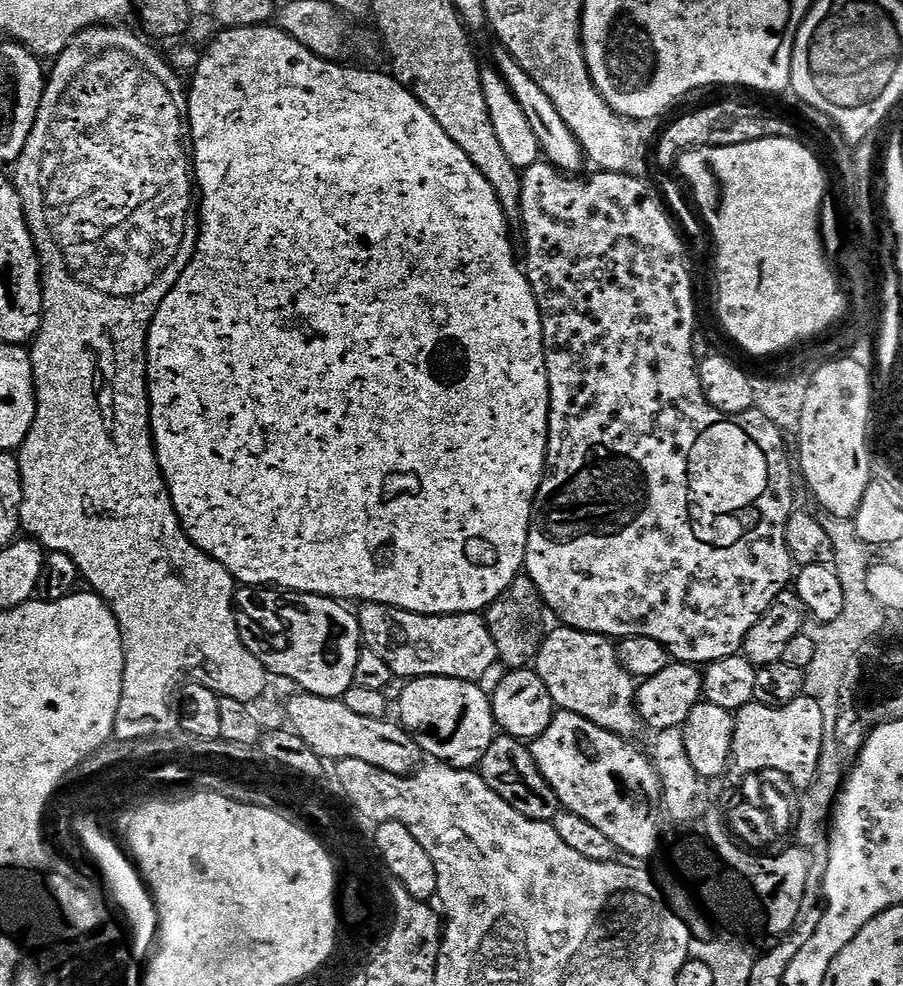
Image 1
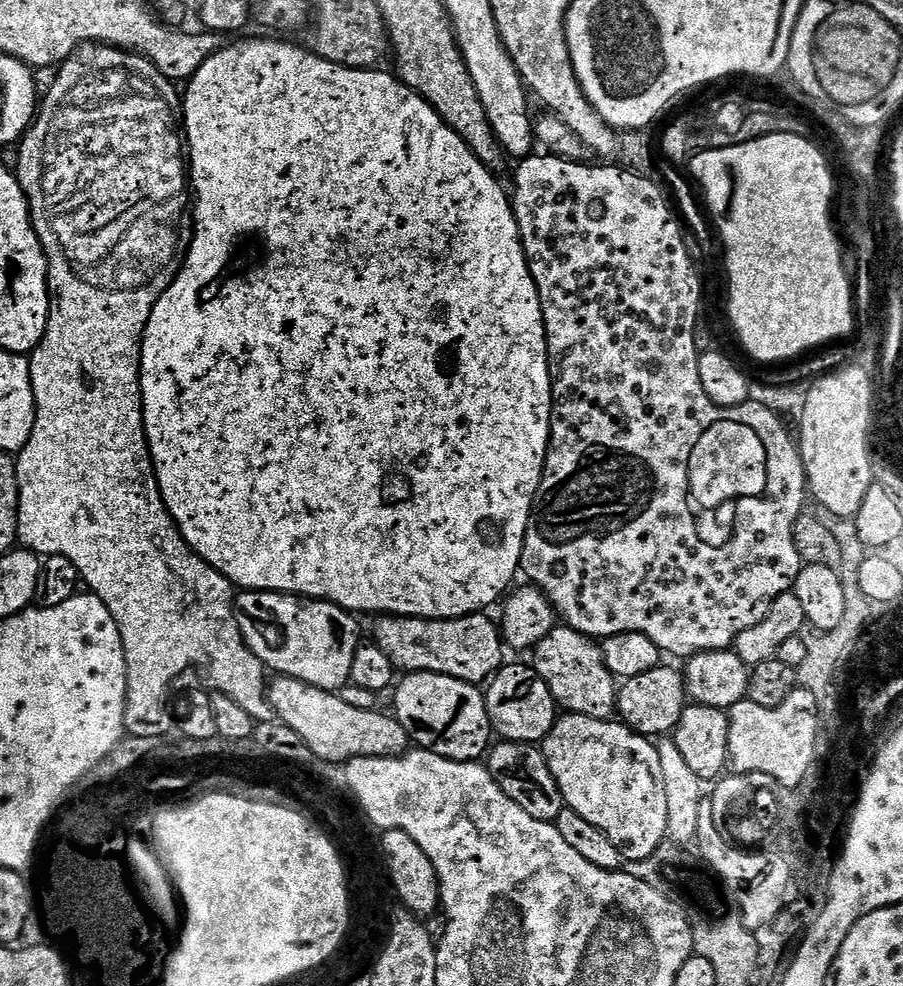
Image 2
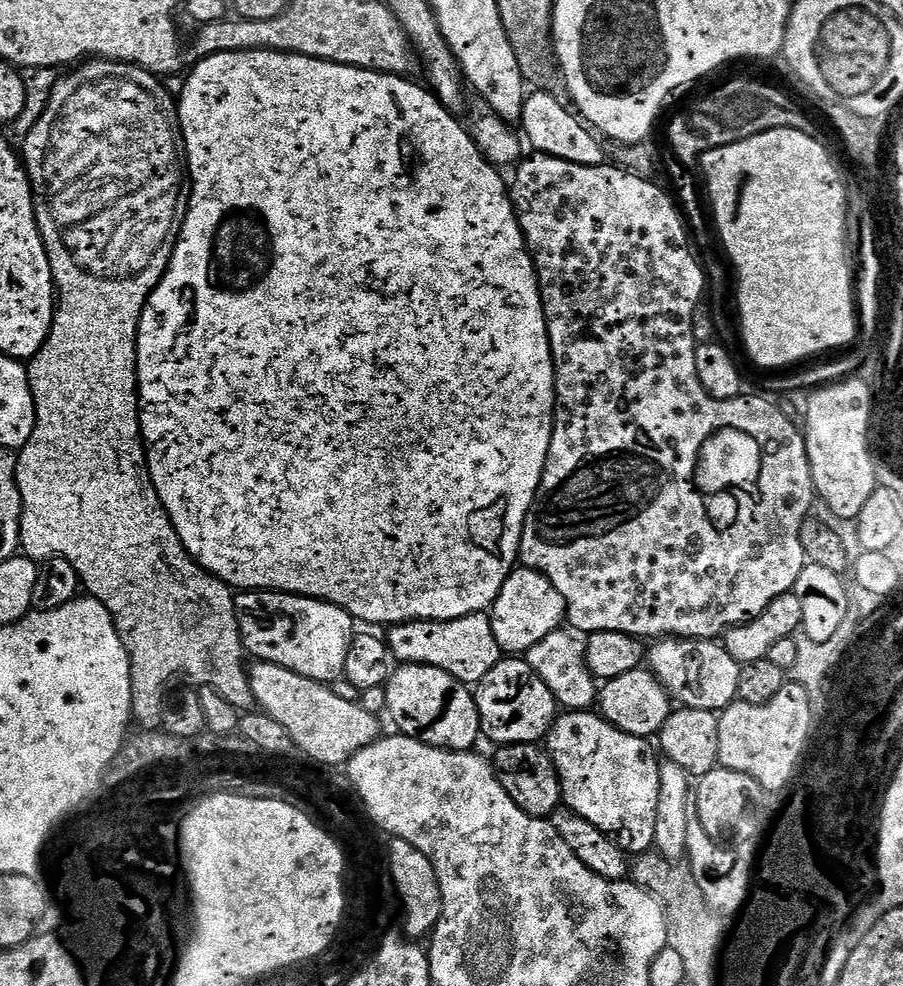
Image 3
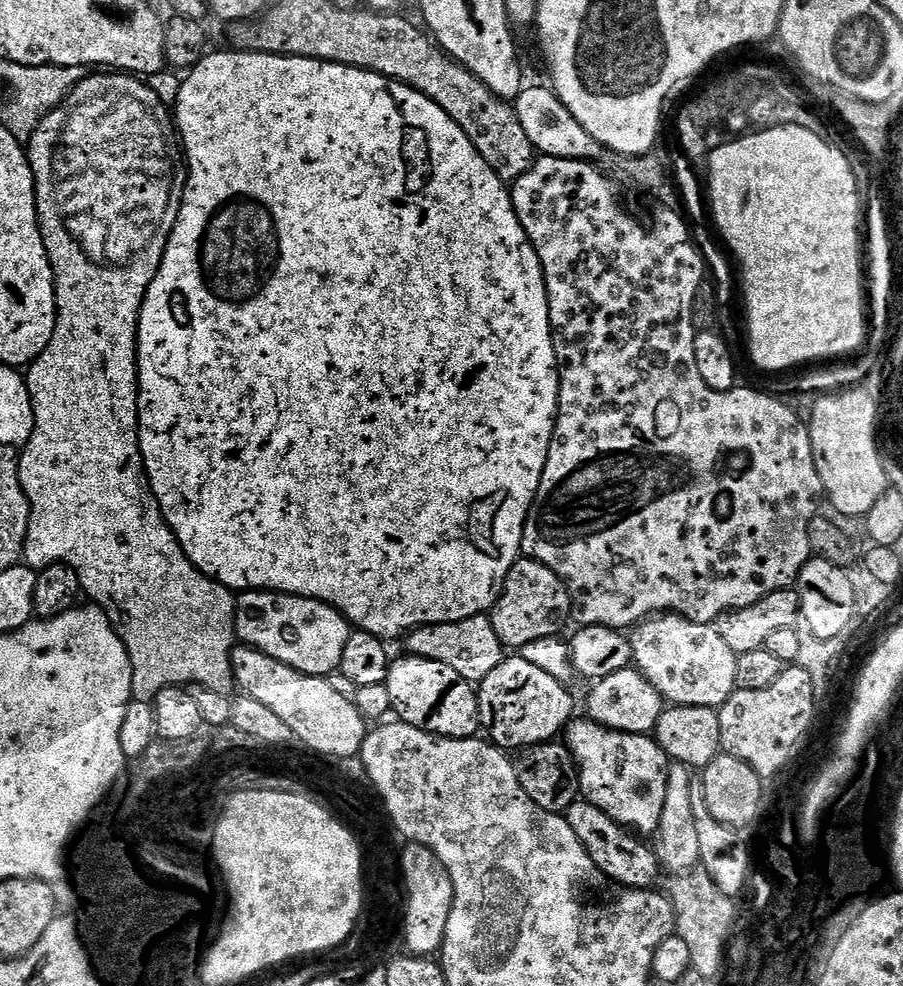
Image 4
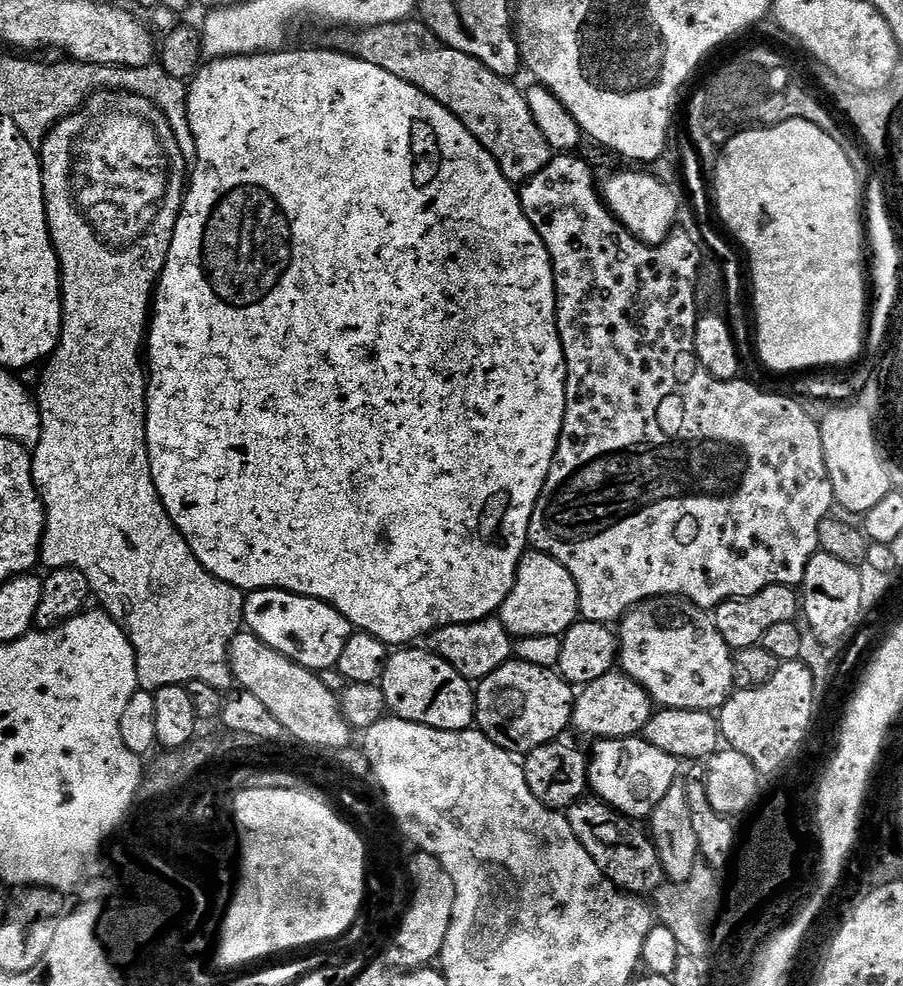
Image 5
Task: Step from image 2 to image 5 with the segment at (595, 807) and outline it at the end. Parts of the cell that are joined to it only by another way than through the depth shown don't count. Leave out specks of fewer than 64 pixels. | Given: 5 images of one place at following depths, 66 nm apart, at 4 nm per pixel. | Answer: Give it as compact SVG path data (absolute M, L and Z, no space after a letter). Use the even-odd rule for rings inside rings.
M627 736L624 740L596 740L593 745L592 756L590 752L588 760L591 795L633 822L647 821L662 798L666 798L681 779L682 761L677 756L666 754L666 750L658 750L658 746L650 746L650 742L640 736Z

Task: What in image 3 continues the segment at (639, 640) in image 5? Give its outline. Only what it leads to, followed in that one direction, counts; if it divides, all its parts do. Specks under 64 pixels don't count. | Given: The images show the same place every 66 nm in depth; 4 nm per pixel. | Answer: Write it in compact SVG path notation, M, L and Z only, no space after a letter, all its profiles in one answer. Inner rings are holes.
M660 638L646 652L646 664L677 705L721 713L738 699L741 664L716 640Z

